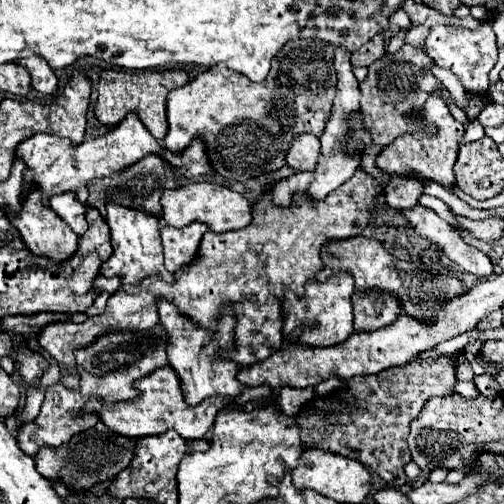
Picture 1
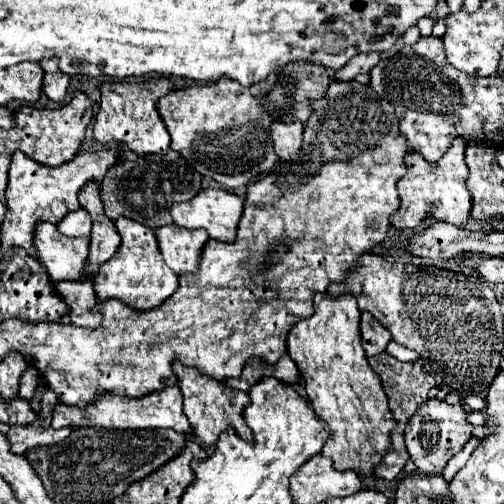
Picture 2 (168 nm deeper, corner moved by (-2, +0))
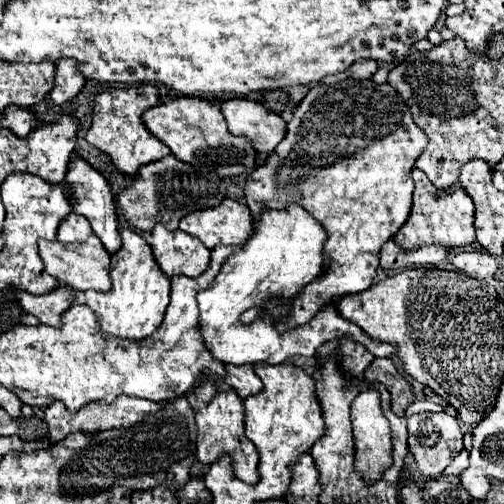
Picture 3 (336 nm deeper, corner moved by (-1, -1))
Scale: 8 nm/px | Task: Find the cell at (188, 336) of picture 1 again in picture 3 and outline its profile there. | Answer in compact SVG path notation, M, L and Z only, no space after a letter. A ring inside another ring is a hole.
M204 381L194 393L188 393L186 399L192 403L192 409L196 411L196 423L198 423L198 451L196 459L204 465L216 463L222 455L228 455L232 459L234 475L242 479L244 483L258 483L258 451L250 443L250 439L244 435L244 407L242 399L234 393L232 387L226 383L218 383L218 397L216 395L216 385L212 381Z

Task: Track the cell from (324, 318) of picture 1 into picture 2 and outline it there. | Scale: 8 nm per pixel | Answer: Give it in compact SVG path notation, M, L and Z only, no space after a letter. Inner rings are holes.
M319 292L315 294L313 316L291 328L287 336L287 352L299 364L315 414L331 430L331 440L325 442L321 454L331 458L337 470L371 474L373 466L381 462L381 454L389 448L393 416L389 414L381 380L369 366L361 346L359 318L361 310L357 308L353 294L341 294L335 298Z

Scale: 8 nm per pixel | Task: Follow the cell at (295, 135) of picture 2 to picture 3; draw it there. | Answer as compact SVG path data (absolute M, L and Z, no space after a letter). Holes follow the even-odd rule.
M238 97L220 103L232 135L246 137L258 153L270 155L284 139L286 121L278 113L266 109L262 103Z

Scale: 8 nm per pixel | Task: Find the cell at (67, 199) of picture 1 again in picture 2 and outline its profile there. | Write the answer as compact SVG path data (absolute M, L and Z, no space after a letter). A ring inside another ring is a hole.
M79 208L75 212L69 212L59 224L57 228L61 230L61 234L65 236L89 236L91 234L91 216L87 210Z

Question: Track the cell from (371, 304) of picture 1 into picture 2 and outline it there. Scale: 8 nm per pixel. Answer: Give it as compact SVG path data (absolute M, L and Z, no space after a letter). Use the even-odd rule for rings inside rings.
M363 312L361 314L361 338L363 338L363 348L367 356L375 356L385 350L385 346L391 340L391 334L389 330L385 330L385 326L381 326L381 322L377 322L377 318L373 318L369 312Z

